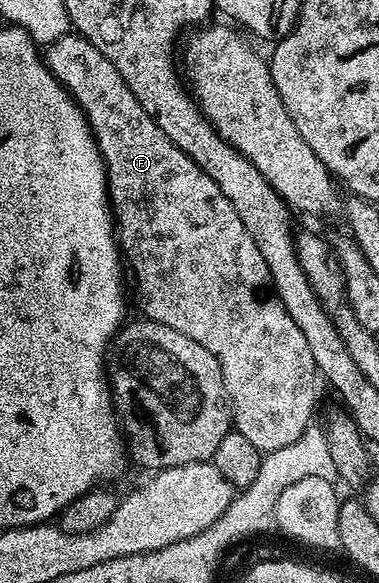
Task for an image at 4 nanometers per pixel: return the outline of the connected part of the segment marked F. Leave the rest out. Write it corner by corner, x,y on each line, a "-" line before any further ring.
68,32
60,40
45,47
44,61
46,67
54,73
55,80
74,97
74,103
84,112
90,125
90,135
94,137
94,143
98,146
98,152
102,157
102,165
105,167
106,193
116,227
118,249
124,259
124,266
129,277
130,274
134,277
134,286
138,289
138,302
142,305
143,312
146,313
143,315
151,322
159,322
168,328
176,328
176,332
184,332
184,336
196,340
196,344
204,344
204,348
208,348
208,352
212,352
212,356
216,356
216,360
220,364
220,372
224,376
226,394
230,397
232,426
233,429
240,432
240,436
246,437
251,444
256,444
256,448
263,452
279,450
292,444
312,424
313,418
310,417
314,414
314,397
318,394
317,388
314,387
316,371
312,351
308,349
308,343
304,341
300,328
296,328
292,316
288,316
284,304
274,293
268,264
264,264
264,256
260,256
260,248
256,248
256,240
252,240
252,236
248,236
248,228
244,228
244,220
240,220
240,216
236,216
236,208
232,208
232,200
228,200
228,196
224,196
224,192
220,192
220,188
216,188
216,180
212,180
189,156
180,152
180,148
176,148
172,144
172,140
168,140
168,136
164,136
164,132
160,132
160,124
156,124
156,120
152,120
152,116
148,116
148,112
144,112
144,108
140,108
140,100
136,100
136,96
132,96
132,92
128,88
128,84
124,84
120,72
116,72
116,68
102,55
100,48
96,48
88,39
83,38
77,32

